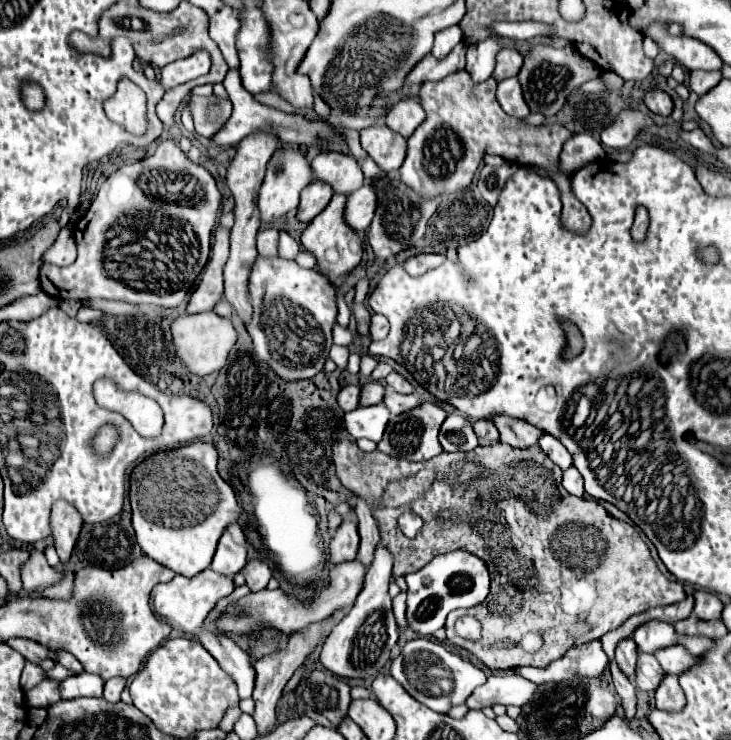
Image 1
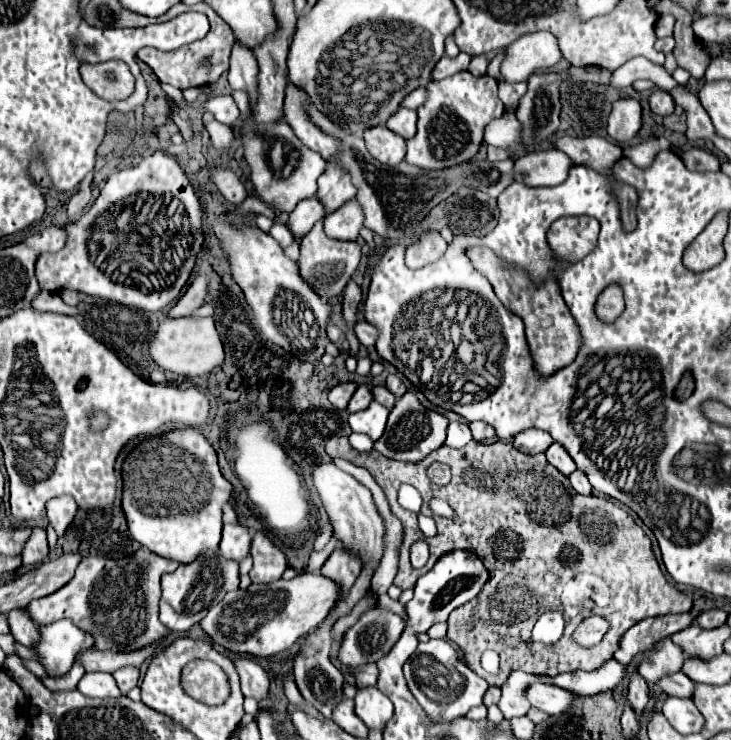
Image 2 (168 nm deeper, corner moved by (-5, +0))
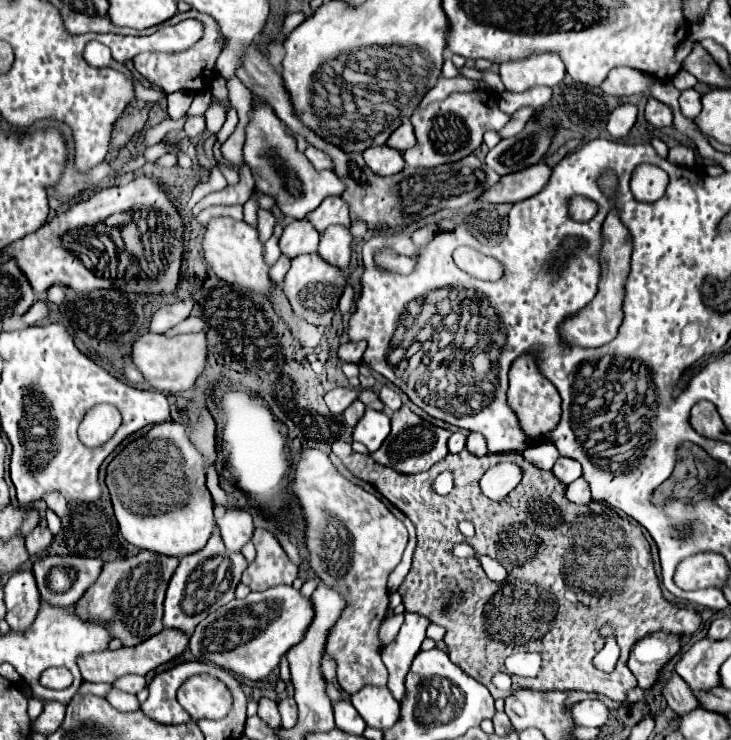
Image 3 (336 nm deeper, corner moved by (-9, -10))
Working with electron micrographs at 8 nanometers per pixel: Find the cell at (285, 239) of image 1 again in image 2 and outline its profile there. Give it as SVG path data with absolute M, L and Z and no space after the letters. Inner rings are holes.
M274 224L274 226L270 228L270 236L272 236L282 248L286 248L286 246L290 246L290 244L294 242L294 236L290 236L290 230L288 230L286 226L282 226L282 224Z

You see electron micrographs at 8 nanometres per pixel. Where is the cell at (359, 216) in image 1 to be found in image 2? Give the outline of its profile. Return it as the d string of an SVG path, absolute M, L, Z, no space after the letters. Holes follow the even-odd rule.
M356 198L346 202L336 212L326 214L326 218L324 218L324 232L330 238L356 240L362 228L364 228L364 214L362 214L362 206L358 206Z

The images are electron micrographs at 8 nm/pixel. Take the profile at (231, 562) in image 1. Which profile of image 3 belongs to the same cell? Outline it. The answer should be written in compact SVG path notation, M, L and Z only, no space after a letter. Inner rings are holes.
M228 508L222 520L218 520L218 528L222 532L222 540L226 548L238 552L252 538L252 532L254 532L252 514L248 510Z

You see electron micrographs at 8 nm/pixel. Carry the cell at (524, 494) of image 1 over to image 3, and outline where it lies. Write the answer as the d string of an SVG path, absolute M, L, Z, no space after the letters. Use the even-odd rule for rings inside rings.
M334 442L332 452L344 462L344 466L360 480L374 484L374 488L388 498L398 510L402 510L416 526L418 532L418 544L414 552L414 562L400 584L400 596L402 602L406 602L408 612L422 614L430 618L434 624L440 624L446 628L444 644L448 646L450 660L460 666L468 676L476 678L480 684L484 684L494 698L506 698L520 688L538 690L538 692L550 692L550 690L582 690L582 692L600 692L606 694L612 700L626 700L626 694L636 686L636 678L628 668L628 656L632 646L652 634L652 632L668 632L676 636L690 636L700 626L700 616L694 610L678 608L676 604L664 600L658 578L652 564L650 544L642 534L642 528L632 524L628 518L618 516L614 510L602 504L602 520L592 520L594 512L590 506L578 506L566 500L564 492L566 486L556 480L552 472L534 468L530 462L522 458L518 452L504 452L504 454L486 454L482 458L472 456L468 450L462 450L458 454L448 454L444 460L436 462L428 472L422 474L400 474L392 468L386 468L378 462L374 462L370 456L356 454L350 444L346 442ZM498 462L514 462L522 468L522 482L518 488L514 488L506 500L494 502L486 498L480 492L480 478L484 472L498 464ZM450 470L454 476L454 488L448 496L434 494L432 482L434 476L440 472ZM470 520L476 528L474 538L460 536L458 522ZM460 536L460 540L456 540ZM456 542L470 544L476 552L474 558L456 558L452 554L452 548ZM478 556L490 556L498 560L506 570L508 576L504 582L492 582L482 570L482 564ZM452 596L458 596L458 600L452 600ZM612 622L616 626L616 640L620 646L620 658L614 668L614 672L602 672L594 666L594 656L602 650L604 638L598 634L600 626ZM514 652L538 652L542 656L542 668L536 678L518 678L512 676L512 688L510 690L498 690L492 684L492 676L496 672L504 672L504 660Z

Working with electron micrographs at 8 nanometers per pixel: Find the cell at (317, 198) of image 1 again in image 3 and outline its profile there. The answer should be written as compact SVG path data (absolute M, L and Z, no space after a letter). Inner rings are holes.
M294 220L288 224L280 236L280 250L288 258L296 258L300 254L312 254L318 250L320 234L306 220Z

